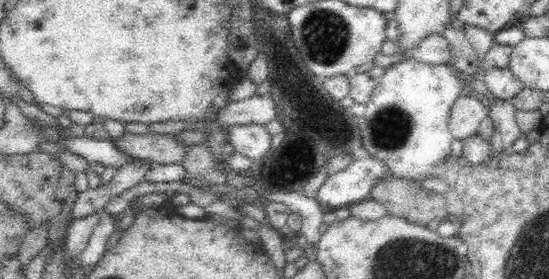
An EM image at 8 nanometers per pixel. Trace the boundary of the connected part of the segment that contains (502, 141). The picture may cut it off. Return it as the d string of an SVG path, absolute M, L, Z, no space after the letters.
M510 100L493 103L488 111L488 117L492 120L494 133L488 142L491 149L491 157L499 153L509 152L511 146L523 136L517 126L515 118L515 106Z

